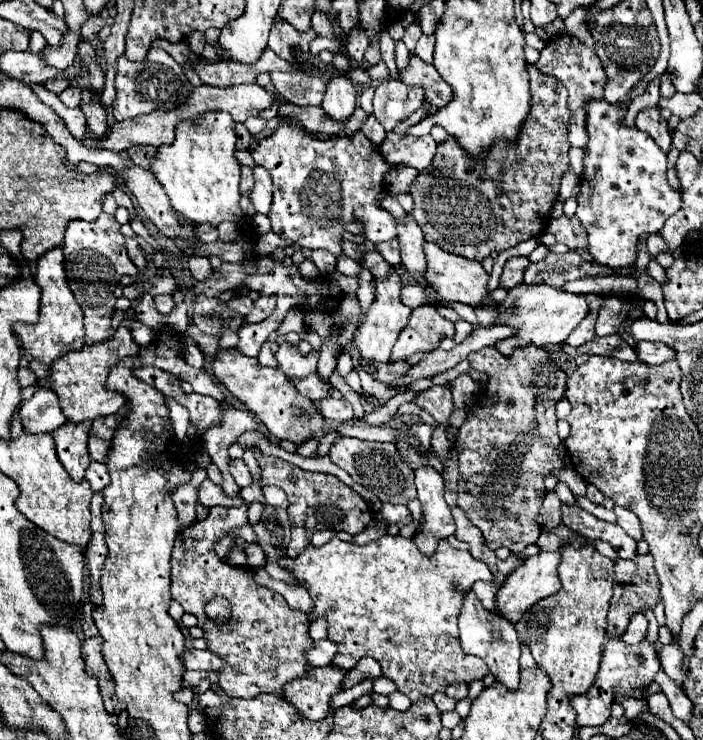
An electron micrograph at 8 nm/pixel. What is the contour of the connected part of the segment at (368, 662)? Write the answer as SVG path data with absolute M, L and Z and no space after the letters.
M364 657L364 659L360 659L360 661L356 663L354 669L350 669L348 679L344 679L344 689L350 689L350 687L358 685L358 683L364 681L364 679L378 679L380 675L382 675L382 669L380 669L380 665L376 663L376 659Z

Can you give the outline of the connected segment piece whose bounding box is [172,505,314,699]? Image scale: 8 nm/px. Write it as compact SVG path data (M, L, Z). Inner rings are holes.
M246 505L210 507L204 521L194 521L178 533L172 551L172 599L178 601L186 613L198 617L198 627L206 631L204 637L210 649L226 659L228 667L218 675L218 683L226 695L248 699L252 695L272 693L284 697L284 687L308 675L312 669L306 659L306 649L314 643L308 635L310 621L304 619L300 611L292 611L280 593L260 587L254 581L252 567L234 567L216 555L214 545L218 539L248 525L246 509ZM216 597L230 601L232 617L224 625L206 617L206 605Z

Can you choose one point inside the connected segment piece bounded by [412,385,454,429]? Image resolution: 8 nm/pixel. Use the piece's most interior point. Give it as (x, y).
(437, 400)

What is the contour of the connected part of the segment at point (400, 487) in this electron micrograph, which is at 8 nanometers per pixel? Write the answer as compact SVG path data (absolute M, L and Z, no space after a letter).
M342 437L336 445L330 447L330 459L350 473L350 477L368 487L380 501L392 503L392 505L406 505L416 497L414 487L414 471L412 467L400 457L400 451L394 443L374 443L374 441L362 441L352 437Z

